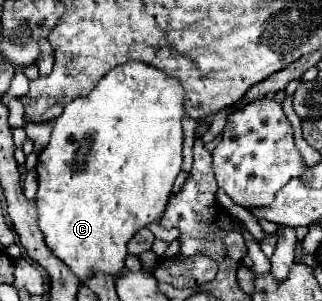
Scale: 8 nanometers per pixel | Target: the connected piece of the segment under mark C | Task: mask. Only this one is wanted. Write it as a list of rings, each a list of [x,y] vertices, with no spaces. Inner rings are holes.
[[[129,61],[129,63],[123,63],[121,67],[115,67],[113,71],[109,71],[87,97],[81,97],[81,99],[75,99],[75,101],[67,103],[63,115],[55,119],[51,141],[39,153],[39,161],[37,161],[37,167],[35,167],[37,177],[39,177],[39,191],[37,191],[37,197],[35,197],[37,213],[39,213],[37,223],[39,223],[39,229],[45,237],[47,247],[53,251],[53,255],[57,255],[73,271],[75,277],[79,277],[81,283],[85,279],[89,279],[89,275],[97,275],[97,271],[101,271],[105,275],[113,275],[113,277],[121,275],[121,271],[125,269],[129,239],[139,229],[143,229],[149,223],[161,219],[161,215],[165,211],[165,205],[167,205],[167,199],[169,199],[169,193],[171,193],[171,187],[173,187],[173,181],[181,173],[181,149],[183,149],[181,119],[185,115],[183,113],[183,95],[185,95],[185,91],[183,91],[183,87],[177,79],[173,79],[173,77],[165,75],[163,71],[159,71],[151,65],[145,65],[141,61]]]

